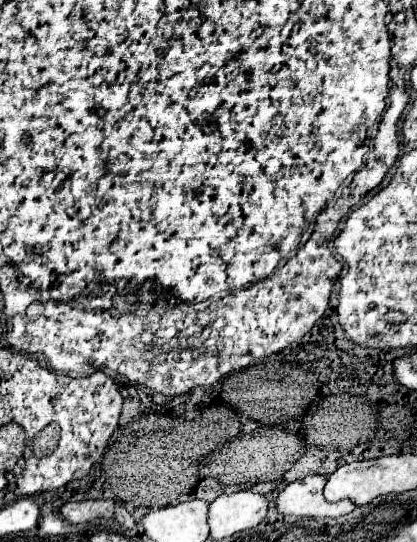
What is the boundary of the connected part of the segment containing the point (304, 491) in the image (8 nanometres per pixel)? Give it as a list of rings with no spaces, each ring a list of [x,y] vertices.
[[[306,476],[286,484],[276,500],[274,508],[284,516],[308,516],[308,518],[338,518],[354,510],[352,502],[326,502],[322,498],[322,486],[326,476]]]

